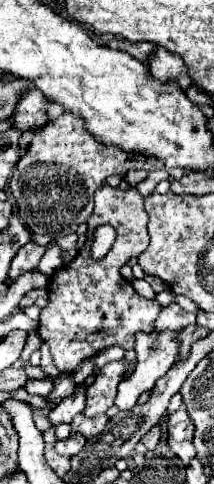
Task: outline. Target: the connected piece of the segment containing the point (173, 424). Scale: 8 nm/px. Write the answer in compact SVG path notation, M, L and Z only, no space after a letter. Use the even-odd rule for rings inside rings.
M184 404L178 412L172 412L168 416L168 446L184 462L184 466L190 466L192 458L196 456L196 450L192 446L192 428L194 424L188 420Z

